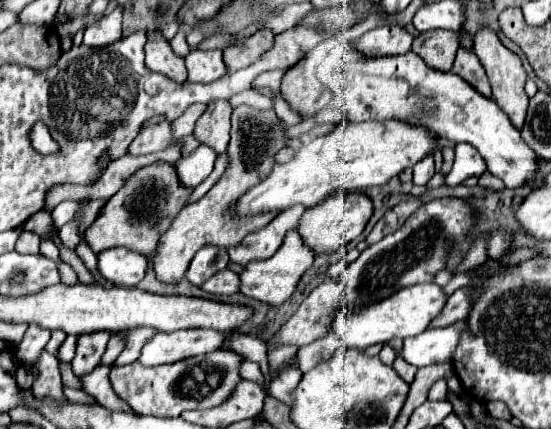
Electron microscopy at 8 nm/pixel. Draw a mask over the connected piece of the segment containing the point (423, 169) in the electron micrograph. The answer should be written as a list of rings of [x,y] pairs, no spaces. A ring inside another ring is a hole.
[[[427,155],[413,167],[413,183],[427,185],[427,181],[433,177],[433,173],[435,173],[435,161],[431,155]]]

